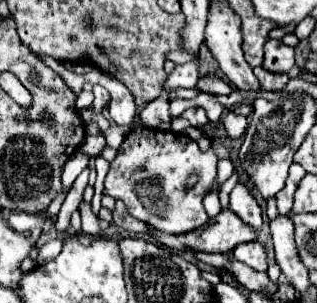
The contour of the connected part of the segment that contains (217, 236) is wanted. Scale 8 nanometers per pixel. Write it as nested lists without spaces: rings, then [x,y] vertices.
[[[229,209],[209,219],[207,225],[203,225],[201,229],[193,229],[189,233],[171,235],[149,227],[147,235],[171,249],[195,253],[229,253],[239,243],[255,241],[257,237],[257,233],[253,233],[247,225],[241,225],[241,219],[237,219],[237,215]]]

